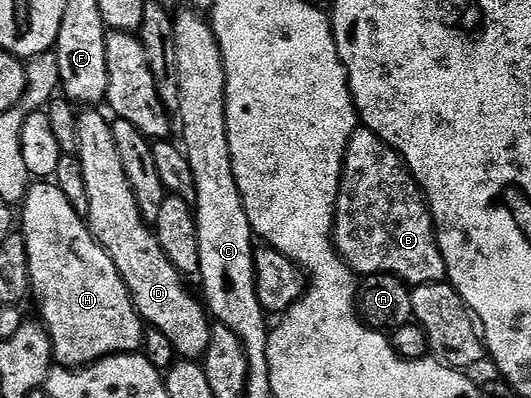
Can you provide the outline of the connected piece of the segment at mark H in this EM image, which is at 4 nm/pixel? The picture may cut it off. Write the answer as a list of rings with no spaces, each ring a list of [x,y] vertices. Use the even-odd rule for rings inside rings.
[[[34,182],[30,186],[24,203],[19,207],[19,231],[27,245],[31,295],[37,298],[40,322],[49,333],[53,358],[60,366],[70,369],[88,367],[108,355],[128,355],[142,350],[147,327],[135,309],[119,269],[115,269],[109,254],[90,233],[86,220],[75,213],[71,201],[63,197],[56,182]]]

